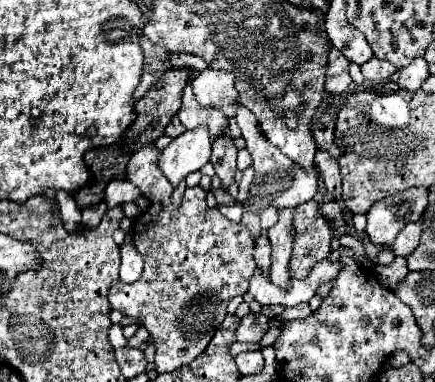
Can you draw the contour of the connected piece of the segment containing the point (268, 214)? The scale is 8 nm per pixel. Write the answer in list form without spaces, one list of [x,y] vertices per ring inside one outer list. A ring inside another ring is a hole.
[[[236,115],[234,117],[238,127],[242,129],[242,137],[246,141],[246,149],[250,151],[254,159],[254,183],[250,187],[250,197],[244,203],[244,215],[242,215],[242,225],[248,227],[252,239],[256,241],[258,235],[266,229],[270,229],[276,221],[276,207],[296,207],[306,201],[310,201],[316,195],[318,189],[318,171],[304,171],[296,167],[288,157],[284,157],[268,139],[260,133],[258,121],[254,115]]]

